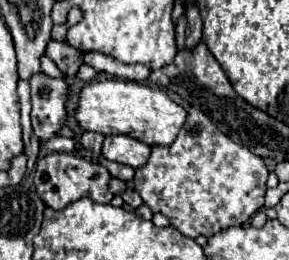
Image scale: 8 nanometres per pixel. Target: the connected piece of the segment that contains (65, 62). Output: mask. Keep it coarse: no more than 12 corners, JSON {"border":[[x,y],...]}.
{"border":[[50,40],[46,56],[64,76],[76,76],[82,52]]}

